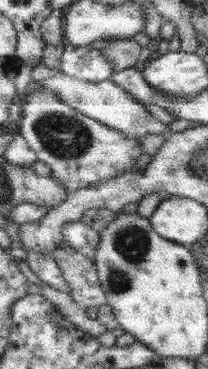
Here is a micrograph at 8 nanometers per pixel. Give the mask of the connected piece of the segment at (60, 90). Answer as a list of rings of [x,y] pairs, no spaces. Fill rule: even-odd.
[[[62,72],[50,79],[40,81],[40,84],[41,88],[51,88],[51,91],[58,95],[64,103],[71,105],[77,111],[90,116],[92,119],[103,122],[109,127],[115,127],[117,131],[121,131],[129,139],[141,140],[142,137],[151,135],[151,133],[161,135],[170,128],[169,124],[165,125],[159,119],[155,119],[151,115],[151,111],[142,102],[135,99],[131,92],[127,92],[115,81],[106,80],[100,83],[90,83],[70,77]]]

